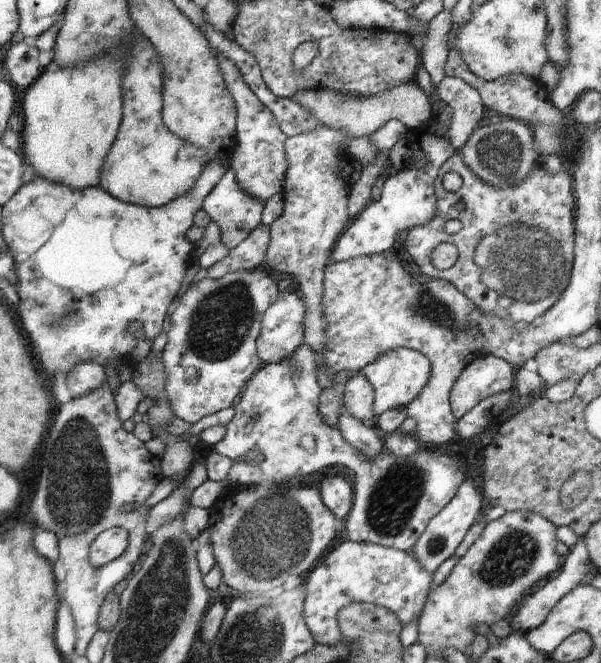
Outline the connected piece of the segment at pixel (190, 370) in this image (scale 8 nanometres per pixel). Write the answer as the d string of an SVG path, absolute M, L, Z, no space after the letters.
M256 268L228 273L218 280L212 280L211 278L202 279L195 286L190 286L186 292L180 296L180 304L170 318L170 330L168 330L167 333L167 343L161 354L165 370L165 391L174 416L186 420L186 422L193 425L204 417L236 404L246 383L251 380L254 373L262 366L262 362L257 353L256 339L259 337L261 331L263 314L279 299L279 294L279 286L276 282L268 276L264 269Z

